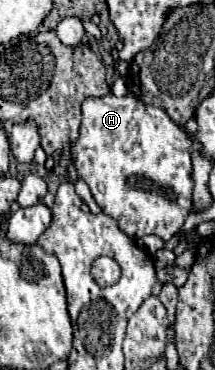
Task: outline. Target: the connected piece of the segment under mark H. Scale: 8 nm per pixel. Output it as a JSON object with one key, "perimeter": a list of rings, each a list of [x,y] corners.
{"perimeter":[[[109,92],[101,98],[87,98],[81,108],[81,132],[71,144],[71,162],[75,164],[79,178],[87,182],[95,202],[105,214],[117,220],[119,228],[129,238],[155,234],[163,240],[169,240],[183,226],[187,214],[191,212],[191,138],[177,124],[173,124],[173,120],[169,120],[163,108],[141,104],[141,100],[137,100],[133,94],[117,98]]]}

